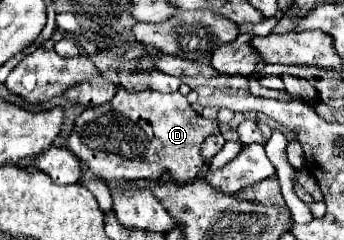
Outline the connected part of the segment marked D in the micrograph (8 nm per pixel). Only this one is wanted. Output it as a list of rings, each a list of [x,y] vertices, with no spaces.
[[[118,88],[116,96],[108,104],[88,108],[78,116],[66,148],[74,152],[100,180],[144,178],[184,184],[202,176],[204,162],[200,158],[200,146],[216,132],[220,132],[220,122],[206,120],[180,92],[128,92]]]

